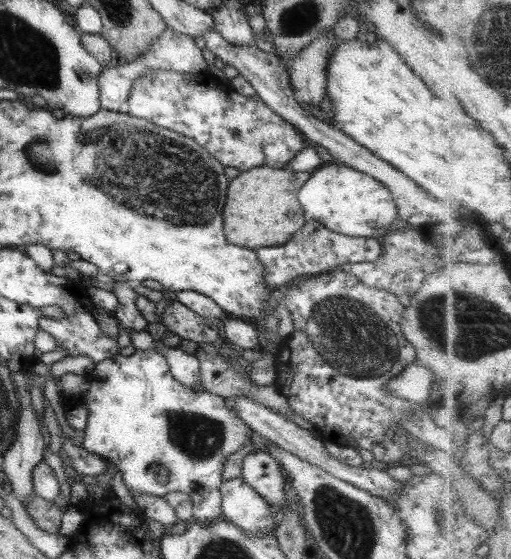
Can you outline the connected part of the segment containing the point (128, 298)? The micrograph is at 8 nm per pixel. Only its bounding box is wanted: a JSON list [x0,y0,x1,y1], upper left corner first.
[112,281,152,331]

